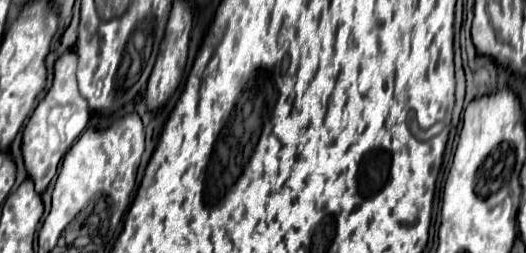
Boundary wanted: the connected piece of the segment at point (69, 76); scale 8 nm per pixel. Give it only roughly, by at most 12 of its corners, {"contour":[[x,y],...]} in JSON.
{"contour":[[77,55],[55,61],[53,85],[23,129],[27,175],[47,189],[89,123]]}

